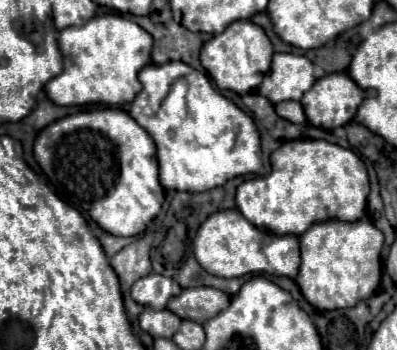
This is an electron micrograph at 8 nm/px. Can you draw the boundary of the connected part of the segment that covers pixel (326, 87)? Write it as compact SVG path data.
M336 72L316 80L300 102L312 126L332 130L348 124L354 118L362 98L362 90L352 78L346 72Z

